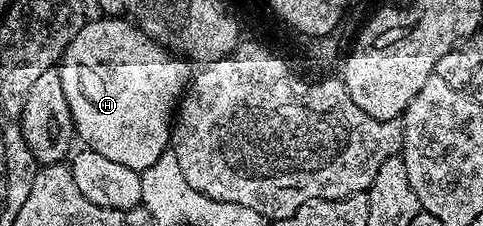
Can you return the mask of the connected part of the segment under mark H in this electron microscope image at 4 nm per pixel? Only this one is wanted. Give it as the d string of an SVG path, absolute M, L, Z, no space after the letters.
M86 21L66 47L59 68L63 79L63 95L67 95L67 107L71 107L76 136L85 140L84 148L93 149L115 163L123 163L123 167L143 171L170 148L175 110L191 80L191 65L164 45L152 41L136 24L126 21Z

